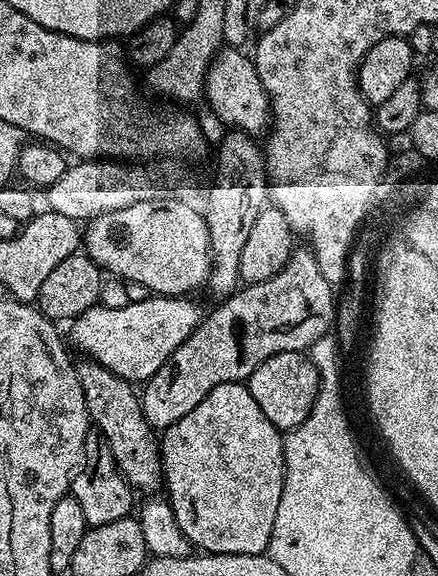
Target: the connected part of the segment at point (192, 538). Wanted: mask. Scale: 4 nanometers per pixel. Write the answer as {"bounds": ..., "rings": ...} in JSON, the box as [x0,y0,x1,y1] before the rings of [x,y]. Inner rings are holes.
{"bounds":[160,381,284,555],"rings":[[[231,381],[214,387],[214,391],[210,391],[206,395],[206,399],[202,399],[202,403],[198,403],[198,407],[194,407],[194,411],[190,411],[190,415],[182,415],[182,419],[178,419],[178,423],[174,423],[169,429],[163,430],[160,437],[160,462],[164,465],[163,484],[166,489],[168,485],[166,500],[172,505],[174,519],[177,520],[178,527],[181,528],[181,535],[193,547],[205,553],[229,553],[230,555],[258,555],[264,553],[270,543],[271,532],[274,530],[274,519],[278,516],[279,499],[282,498],[283,451],[284,437],[281,430],[276,429],[274,423],[270,423],[270,419],[266,419],[266,415],[262,415],[262,407],[258,407],[258,403],[254,403],[254,395],[250,395],[247,384]]]}

